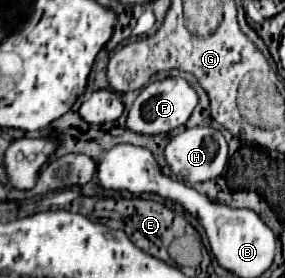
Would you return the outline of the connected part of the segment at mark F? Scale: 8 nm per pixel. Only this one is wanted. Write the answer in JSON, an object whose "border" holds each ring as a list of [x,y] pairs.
{"border":[[[166,77],[160,81],[152,81],[142,89],[142,93],[136,97],[134,105],[130,107],[126,125],[134,133],[146,133],[146,135],[170,133],[172,129],[184,125],[190,119],[196,105],[198,105],[198,93],[186,79]]]}

